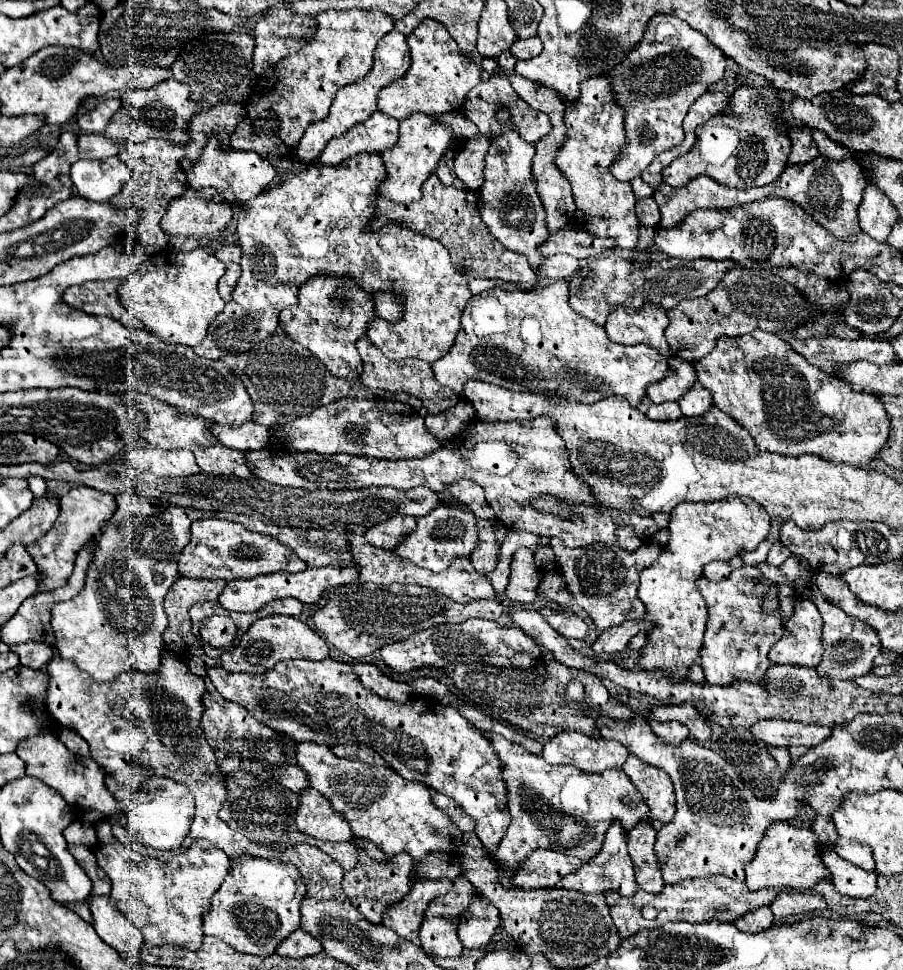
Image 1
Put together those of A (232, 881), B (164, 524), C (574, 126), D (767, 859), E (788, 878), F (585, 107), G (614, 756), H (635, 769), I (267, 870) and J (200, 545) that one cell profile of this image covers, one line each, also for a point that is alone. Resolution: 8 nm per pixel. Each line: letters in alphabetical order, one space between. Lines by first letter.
A I
B
C F
D E
G
H
J

